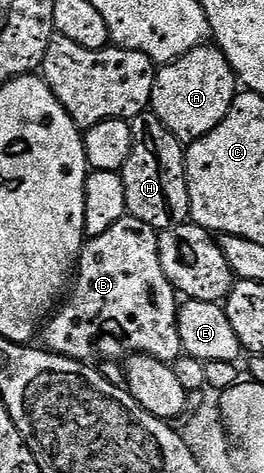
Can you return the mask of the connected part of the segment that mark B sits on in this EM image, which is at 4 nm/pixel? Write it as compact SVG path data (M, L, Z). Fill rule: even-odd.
M131 216L118 220L114 228L106 228L102 236L88 238L74 271L74 281L67 295L68 303L66 298L63 305L49 317L43 327L43 345L53 354L61 354L89 364L112 362L115 358L124 360L133 354L145 354L150 358L156 358L159 362L169 364L181 357L178 336L178 295L170 284L166 272L162 272L162 260L158 256L159 239L159 233L154 227L142 224L142 220Z

